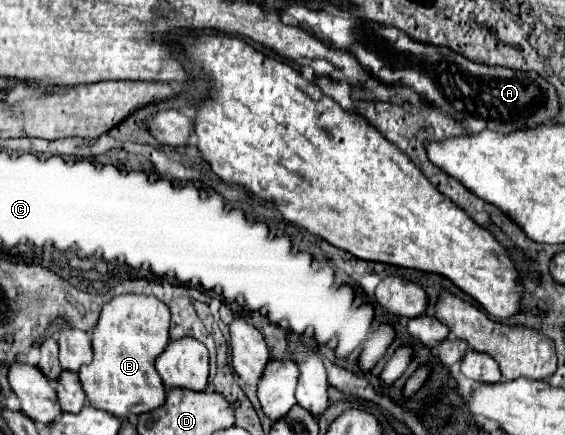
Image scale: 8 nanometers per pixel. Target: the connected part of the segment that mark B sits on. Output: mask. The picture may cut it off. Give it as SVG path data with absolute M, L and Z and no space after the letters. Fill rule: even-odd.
M122 294L104 304L92 334L94 360L78 372L90 406L118 418L134 418L164 404L166 388L154 370L154 360L168 344L168 326L170 310L154 296Z

